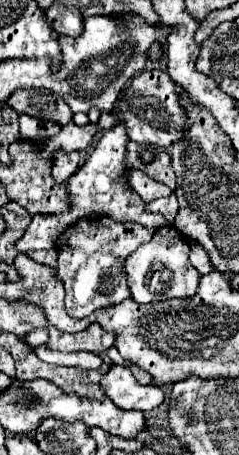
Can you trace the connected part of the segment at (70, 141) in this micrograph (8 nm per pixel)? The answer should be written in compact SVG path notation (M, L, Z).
M68 123L68 125L62 127L62 131L56 137L52 137L52 139L44 141L44 145L40 145L42 155L50 159L50 157L54 157L56 149L80 151L92 141L94 131L96 131L96 125L92 125L92 123L86 125L86 127L78 127L74 123Z

